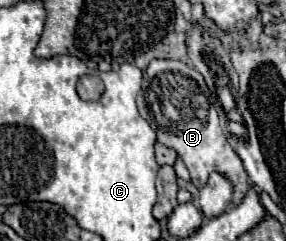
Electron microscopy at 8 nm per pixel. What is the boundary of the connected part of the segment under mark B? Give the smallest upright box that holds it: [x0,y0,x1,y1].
[136,58,250,206]

